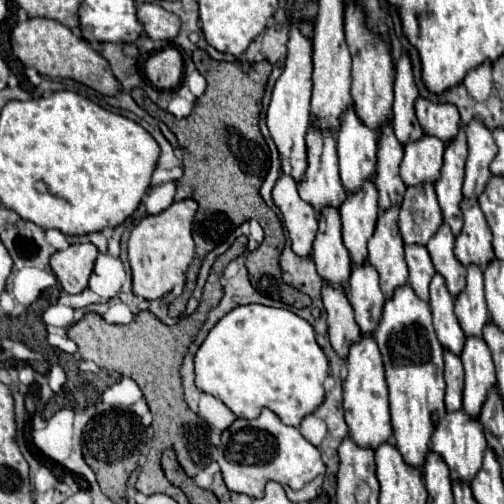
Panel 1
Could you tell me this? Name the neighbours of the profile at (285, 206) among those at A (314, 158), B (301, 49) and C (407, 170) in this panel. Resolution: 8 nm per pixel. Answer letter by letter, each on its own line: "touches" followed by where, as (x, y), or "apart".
A: touches (305, 201)
B: touches (290, 176)
C: apart

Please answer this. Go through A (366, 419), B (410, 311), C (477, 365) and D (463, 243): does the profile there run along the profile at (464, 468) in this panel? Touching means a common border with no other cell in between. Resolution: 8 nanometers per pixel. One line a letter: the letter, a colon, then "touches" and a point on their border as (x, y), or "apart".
A: apart
B: touches (435, 427)
C: touches (468, 416)
D: apart

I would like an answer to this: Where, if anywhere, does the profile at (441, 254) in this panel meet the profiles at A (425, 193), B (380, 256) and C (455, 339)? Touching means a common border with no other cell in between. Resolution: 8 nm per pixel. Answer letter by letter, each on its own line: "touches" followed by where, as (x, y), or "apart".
A: touches (434, 234)
B: apart
C: touches (445, 285)

